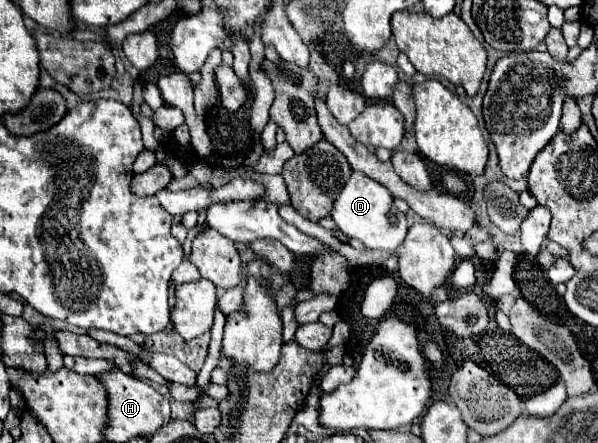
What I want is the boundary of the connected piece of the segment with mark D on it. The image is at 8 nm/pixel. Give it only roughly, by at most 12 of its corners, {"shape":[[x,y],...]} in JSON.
{"shape":[[361,172],[331,216],[367,248],[395,250],[405,214],[389,190]]}

